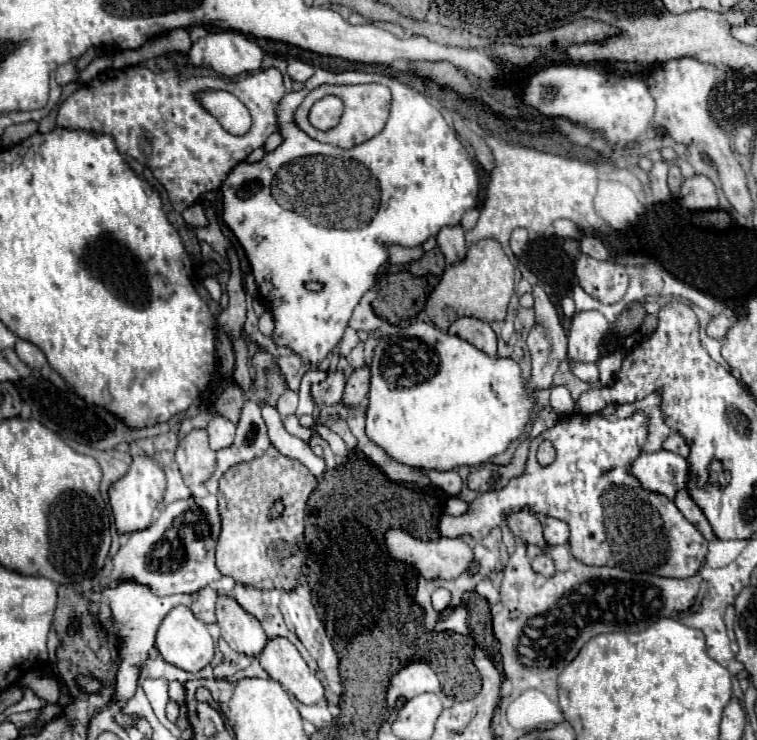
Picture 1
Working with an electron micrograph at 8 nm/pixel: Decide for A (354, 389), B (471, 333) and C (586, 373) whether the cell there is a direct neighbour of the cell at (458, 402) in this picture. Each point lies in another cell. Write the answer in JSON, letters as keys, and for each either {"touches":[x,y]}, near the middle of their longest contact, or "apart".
{"A":{"touches":[370,383]},"B":{"touches":[471,344]},"C":"apart"}

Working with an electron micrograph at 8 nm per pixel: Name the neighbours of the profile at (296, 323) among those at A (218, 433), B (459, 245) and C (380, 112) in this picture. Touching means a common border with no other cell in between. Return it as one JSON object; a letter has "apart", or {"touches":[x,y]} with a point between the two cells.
{"A":"apart","B":{"touches":[446,225]},"C":{"touches":[346,85]}}

